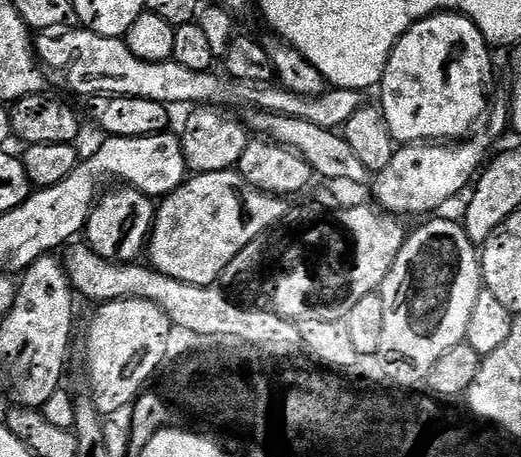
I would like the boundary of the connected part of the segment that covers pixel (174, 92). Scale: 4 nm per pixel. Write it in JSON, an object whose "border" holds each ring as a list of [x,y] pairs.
{"border":[[[56,27],[40,32],[35,39],[35,50],[38,60],[50,72],[65,71],[66,85],[75,94],[85,95],[84,97],[126,95],[143,97],[166,105],[174,105],[173,103],[193,103],[189,105],[226,103],[229,107],[247,105],[249,109],[301,118],[303,121],[311,122],[312,125],[334,132],[344,128],[345,123],[351,121],[351,117],[355,117],[355,113],[359,113],[359,109],[367,103],[367,99],[364,99],[366,96],[355,89],[335,87],[326,89],[321,95],[300,95],[286,91],[280,85],[244,83],[221,73],[213,75],[212,70],[186,69],[172,61],[168,63],[143,61],[135,57],[131,49],[127,49],[124,38],[112,39],[96,35],[94,31],[73,27]]]}

